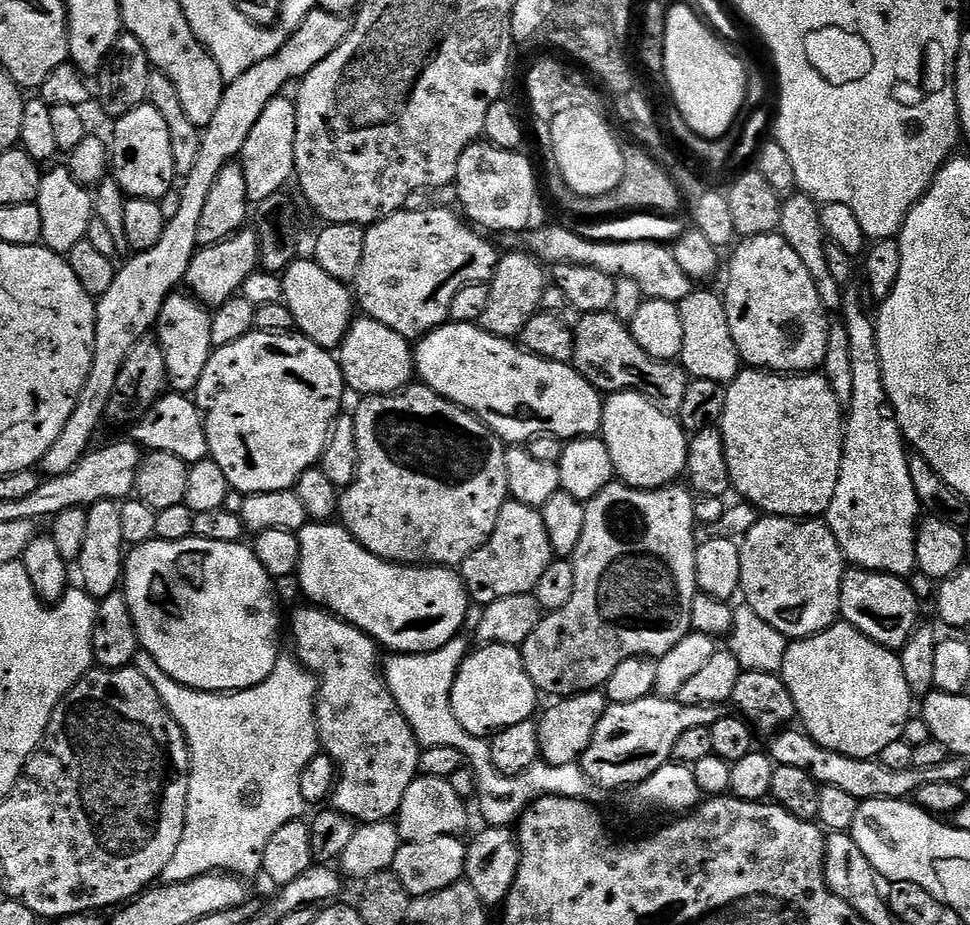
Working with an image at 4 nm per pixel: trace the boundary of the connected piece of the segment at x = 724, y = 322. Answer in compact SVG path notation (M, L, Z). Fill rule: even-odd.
M694 290L679 305L682 314L682 350L678 363L693 380L718 382L729 385L742 371L738 346L734 346L734 334L730 334L730 322L726 318L724 297L719 291Z

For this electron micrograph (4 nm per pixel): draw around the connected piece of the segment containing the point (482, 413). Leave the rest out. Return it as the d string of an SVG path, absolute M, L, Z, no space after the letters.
M449 322L419 337L414 348L415 375L428 388L442 394L442 398L454 402L467 412L473 412L495 436L509 445L516 446L527 442L533 436L541 436L543 432L558 436L565 442L596 436L604 422L604 400L596 387L586 378L582 378L582 374L571 363L560 364L557 360L543 360L517 344L503 336L490 334L479 323Z

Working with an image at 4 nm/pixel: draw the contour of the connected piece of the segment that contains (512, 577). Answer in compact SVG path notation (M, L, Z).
M509 499L498 514L498 526L494 534L470 558L459 565L458 575L464 581L464 589L473 605L487 606L514 594L535 593L538 578L554 558L550 538L546 538L546 526L539 508L531 508L522 502Z

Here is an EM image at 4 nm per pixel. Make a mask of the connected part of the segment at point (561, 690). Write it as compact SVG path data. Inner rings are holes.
M623 482L608 484L592 500L585 503L586 523L582 530L582 538L571 556L574 566L574 594L570 594L570 602L562 606L562 610L554 610L541 615L538 626L534 626L534 634L526 638L526 642L519 645L520 657L526 666L526 674L530 674L530 682L534 682L537 693L544 692L548 698L563 698L576 696L580 692L600 690L607 685L610 674L622 666L622 662L633 658L659 658L664 656L671 648L678 646L682 638L686 638L692 631L690 622L690 602L694 602L696 593L696 545L698 543L698 525L694 518L694 502L696 496L691 487L683 483L667 484L665 488L632 488Z

